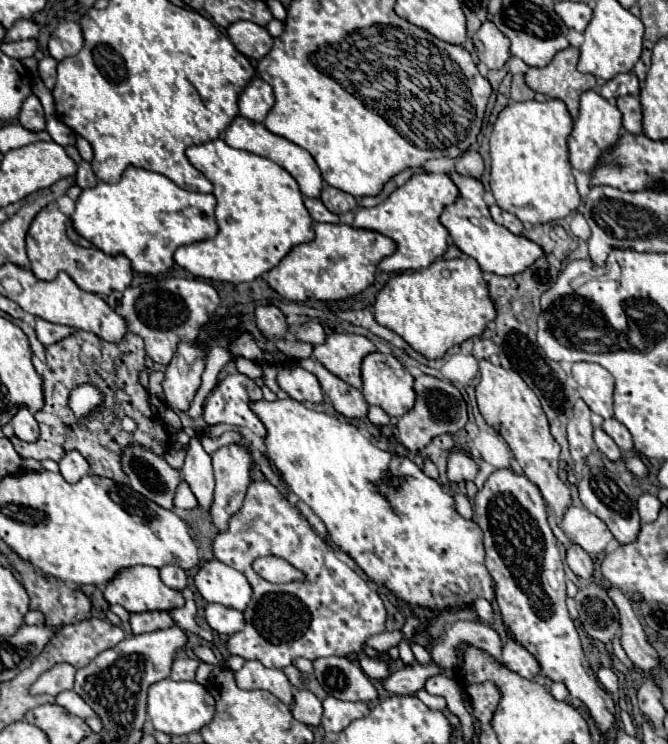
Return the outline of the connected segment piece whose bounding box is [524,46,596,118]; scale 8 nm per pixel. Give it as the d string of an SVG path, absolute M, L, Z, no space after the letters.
M566 48L554 56L554 60L544 68L530 68L524 74L524 82L534 92L542 92L548 98L562 100L572 118L578 116L578 102L584 90L596 86L592 74L578 72L576 64L580 58L578 48Z

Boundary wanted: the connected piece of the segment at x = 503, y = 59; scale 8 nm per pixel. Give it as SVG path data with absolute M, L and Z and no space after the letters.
M484 22L472 42L478 54L478 60L488 68L502 68L510 58L510 40L494 26L494 22Z

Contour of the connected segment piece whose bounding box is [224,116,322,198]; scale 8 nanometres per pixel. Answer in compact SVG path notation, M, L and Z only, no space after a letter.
M236 116L232 120L232 124L226 128L224 132L224 142L232 148L240 148L240 150L246 150L246 152L252 152L252 154L258 154L258 156L264 156L268 160L272 160L274 164L278 164L280 168L284 168L300 186L300 192L308 198L318 198L320 196L320 190L322 190L322 176L320 176L320 170L314 162L314 158L300 146L292 144L290 140L286 138L280 138L276 134L272 134L270 130L266 130L264 124L260 122L252 122L244 116Z

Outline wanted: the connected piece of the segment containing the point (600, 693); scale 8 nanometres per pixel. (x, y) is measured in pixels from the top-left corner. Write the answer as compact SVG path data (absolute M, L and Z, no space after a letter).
M510 468L496 470L488 476L482 490L478 490L474 498L474 518L480 530L484 532L484 548L486 548L486 568L496 584L496 602L502 610L504 624L540 664L540 672L536 678L544 680L550 678L552 682L566 684L568 692L580 698L588 708L592 718L598 722L600 728L614 726L614 702L610 694L600 686L596 674L592 672L588 658L580 646L578 632L566 608L566 582L564 582L564 568L562 558L558 552L558 542L548 526L546 520L546 504L540 490L524 476Z

